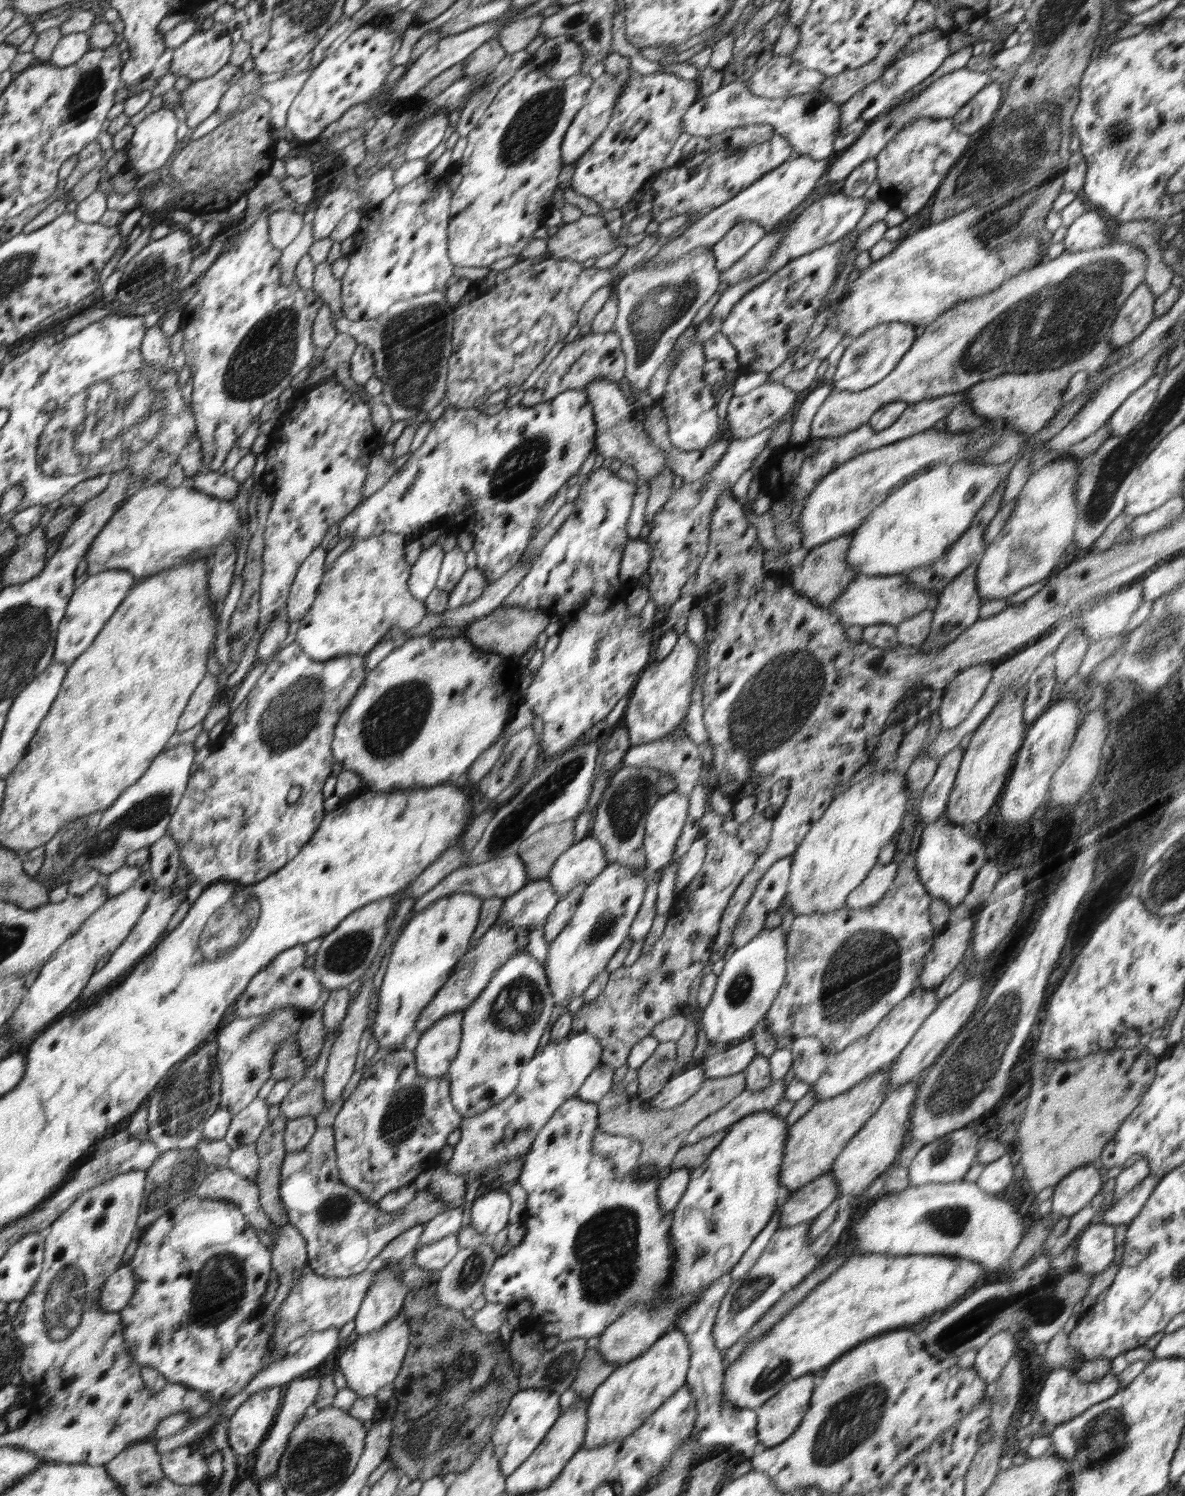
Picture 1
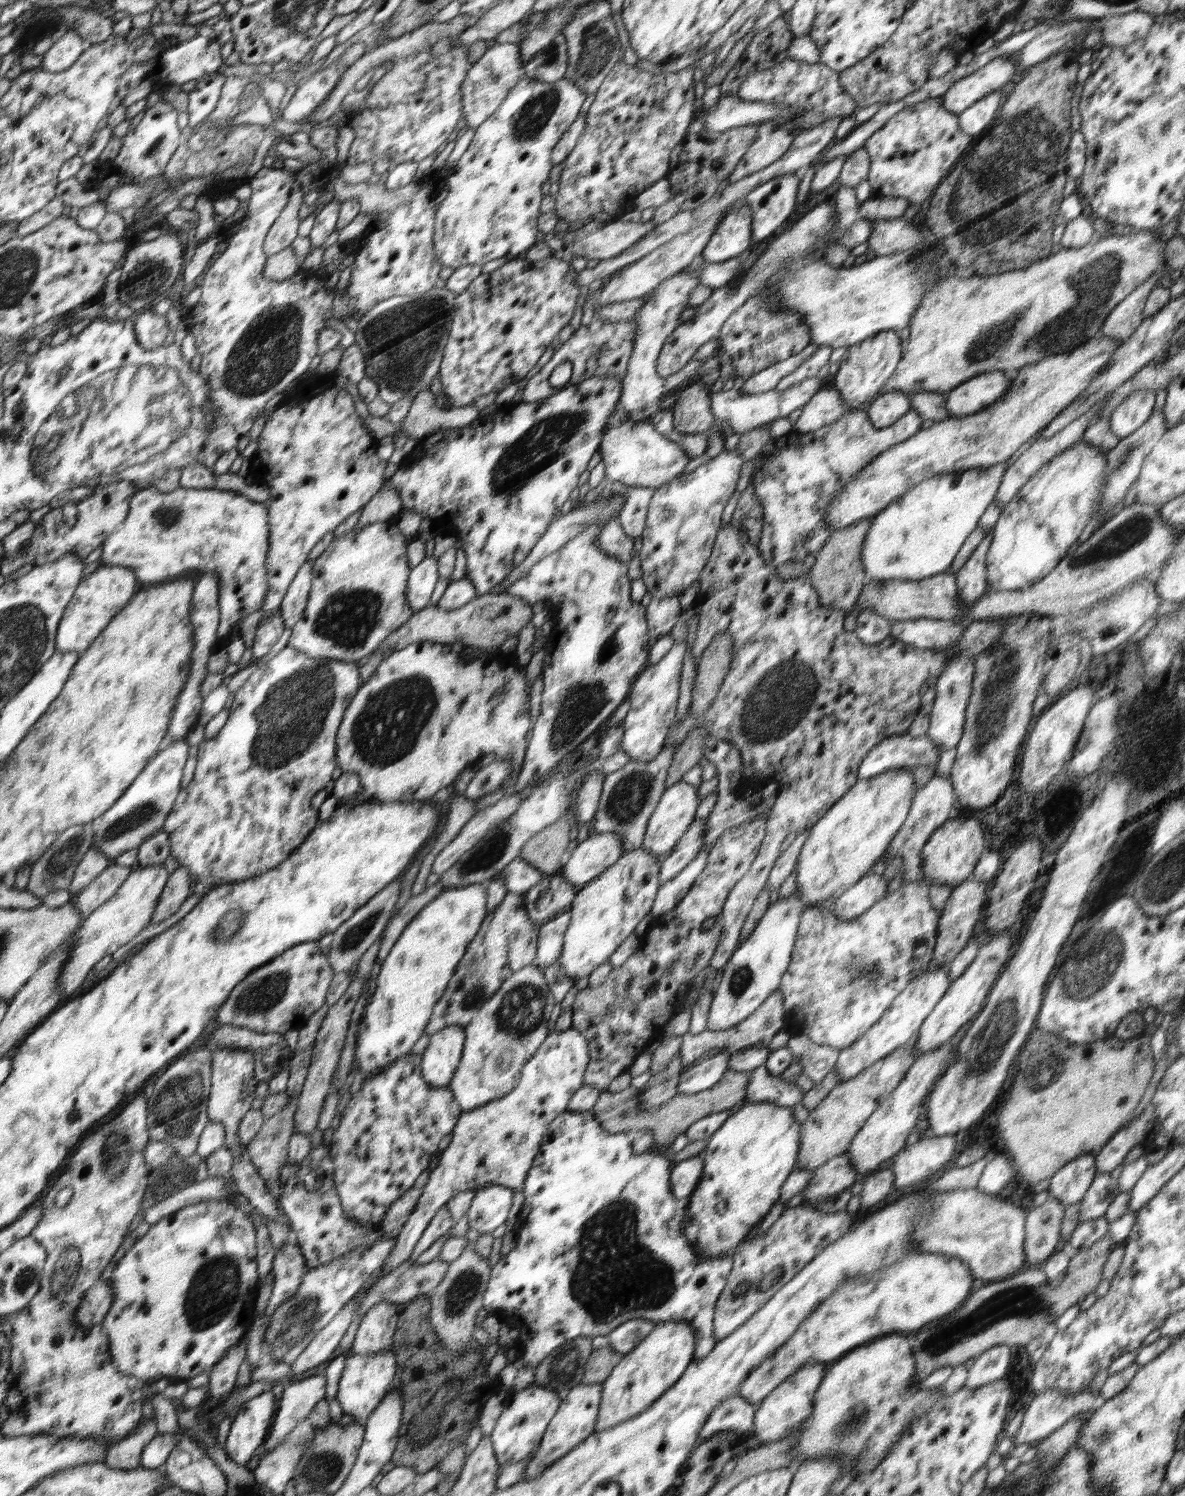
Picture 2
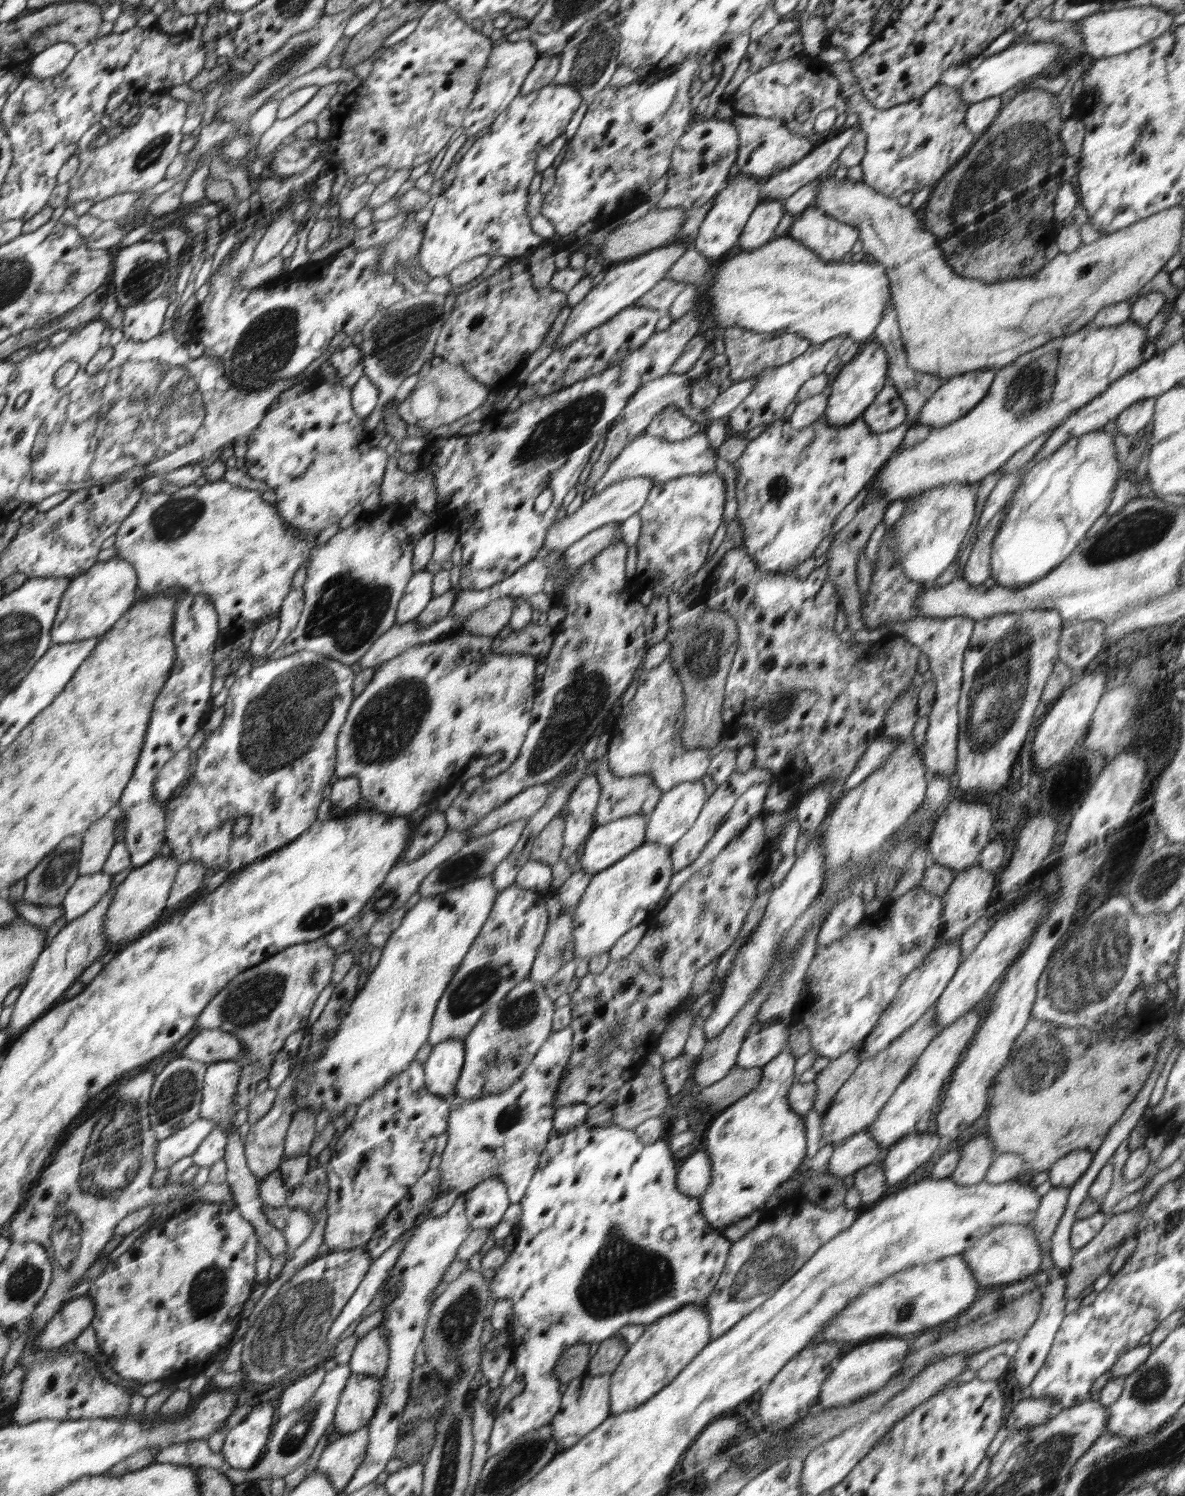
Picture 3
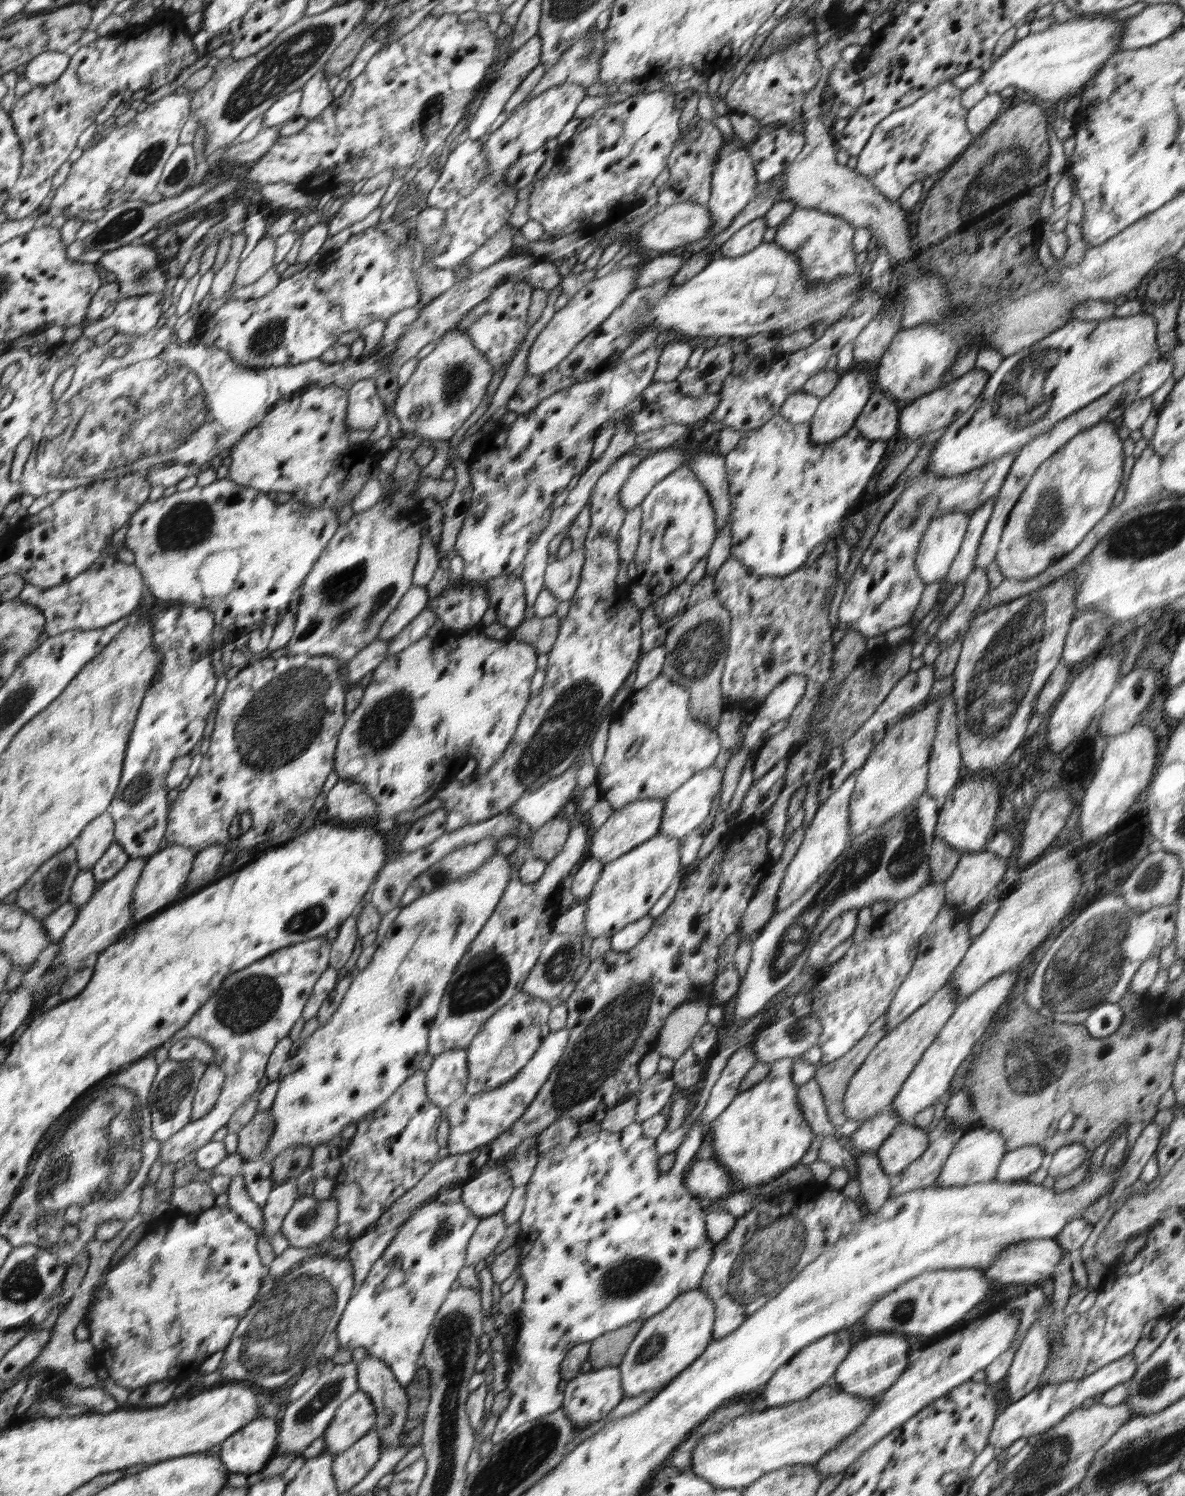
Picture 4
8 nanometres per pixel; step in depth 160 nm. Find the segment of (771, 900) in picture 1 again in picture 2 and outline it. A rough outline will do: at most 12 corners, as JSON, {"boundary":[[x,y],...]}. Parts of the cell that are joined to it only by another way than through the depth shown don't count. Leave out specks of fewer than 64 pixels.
{"boundary":[[802,831],[776,860],[765,885],[770,894],[794,868],[808,833]]}

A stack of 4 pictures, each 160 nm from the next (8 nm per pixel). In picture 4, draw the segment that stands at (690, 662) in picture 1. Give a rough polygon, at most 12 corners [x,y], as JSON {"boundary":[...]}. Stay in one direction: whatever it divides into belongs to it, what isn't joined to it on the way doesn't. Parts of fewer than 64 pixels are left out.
{"boundary":[[666,675],[629,695],[595,778],[616,811],[722,749]]}

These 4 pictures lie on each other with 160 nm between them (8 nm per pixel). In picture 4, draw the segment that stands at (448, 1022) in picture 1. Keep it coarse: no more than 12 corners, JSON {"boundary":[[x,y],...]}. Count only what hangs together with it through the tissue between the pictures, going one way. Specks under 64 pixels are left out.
{"boundary":[[466,1051],[435,1056],[429,1100],[452,1106],[466,1090]]}

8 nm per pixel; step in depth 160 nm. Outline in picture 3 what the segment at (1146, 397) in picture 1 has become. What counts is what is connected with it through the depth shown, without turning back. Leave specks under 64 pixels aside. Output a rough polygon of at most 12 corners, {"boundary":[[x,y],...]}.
{"boundary":[[1156,397],[1142,399],[1116,418],[1112,435],[1134,436],[1153,419]]}

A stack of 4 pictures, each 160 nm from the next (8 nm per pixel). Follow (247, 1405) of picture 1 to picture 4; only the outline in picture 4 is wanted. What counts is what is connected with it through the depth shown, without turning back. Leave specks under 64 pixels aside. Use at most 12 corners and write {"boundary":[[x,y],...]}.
{"boundary":[[259,1417],[222,1442],[230,1473],[256,1478],[274,1454],[276,1418]]}

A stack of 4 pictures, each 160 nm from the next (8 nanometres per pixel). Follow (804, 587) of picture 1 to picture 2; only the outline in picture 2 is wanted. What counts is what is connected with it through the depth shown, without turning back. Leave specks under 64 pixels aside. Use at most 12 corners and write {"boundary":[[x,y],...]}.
{"boundary":[[874,523],[834,531],[807,570],[822,606],[850,614],[869,580],[861,559]]}

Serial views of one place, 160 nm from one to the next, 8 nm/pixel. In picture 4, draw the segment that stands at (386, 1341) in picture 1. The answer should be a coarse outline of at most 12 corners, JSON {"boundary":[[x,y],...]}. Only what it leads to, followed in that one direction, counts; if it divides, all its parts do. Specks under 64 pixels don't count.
{"boundary":[[368,1393],[336,1410],[322,1434],[325,1451],[340,1454],[377,1421]]}

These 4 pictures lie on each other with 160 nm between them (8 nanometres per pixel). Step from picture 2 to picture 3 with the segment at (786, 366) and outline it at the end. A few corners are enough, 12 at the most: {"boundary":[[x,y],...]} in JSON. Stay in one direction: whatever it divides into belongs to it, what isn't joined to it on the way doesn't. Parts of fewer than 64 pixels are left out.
{"boundary":[[756,380],[732,383],[703,412],[718,422],[754,390]]}

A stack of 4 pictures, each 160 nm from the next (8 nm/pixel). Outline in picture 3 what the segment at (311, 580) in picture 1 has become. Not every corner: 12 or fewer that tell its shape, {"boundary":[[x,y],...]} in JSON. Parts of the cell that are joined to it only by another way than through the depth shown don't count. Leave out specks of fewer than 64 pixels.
{"boundary":[[292,588],[282,603],[279,629],[265,650],[271,656],[295,629],[304,588]]}

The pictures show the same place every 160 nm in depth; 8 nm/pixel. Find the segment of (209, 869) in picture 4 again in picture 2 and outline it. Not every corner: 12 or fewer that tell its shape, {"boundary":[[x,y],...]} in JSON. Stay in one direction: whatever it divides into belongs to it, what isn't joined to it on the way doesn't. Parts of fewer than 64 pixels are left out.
{"boundary":[[184,867],[170,874],[152,923],[170,918],[192,895]]}

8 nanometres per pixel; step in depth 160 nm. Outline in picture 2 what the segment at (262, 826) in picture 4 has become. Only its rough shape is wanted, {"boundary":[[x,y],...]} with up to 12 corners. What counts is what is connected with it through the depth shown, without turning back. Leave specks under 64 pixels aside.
{"boundary":[[286,646],[161,828],[202,897],[312,834],[358,662]]}

